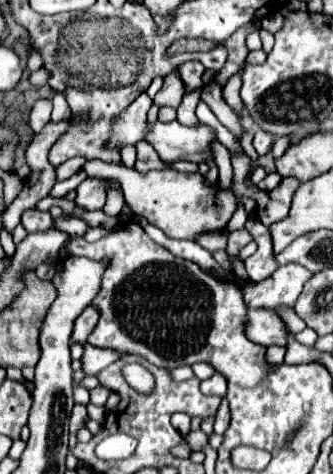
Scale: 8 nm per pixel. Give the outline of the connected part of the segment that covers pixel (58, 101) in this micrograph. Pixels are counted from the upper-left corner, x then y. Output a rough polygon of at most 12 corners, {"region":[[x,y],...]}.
{"region":[[62,92],[52,99],[50,120],[70,118],[70,108]]}

